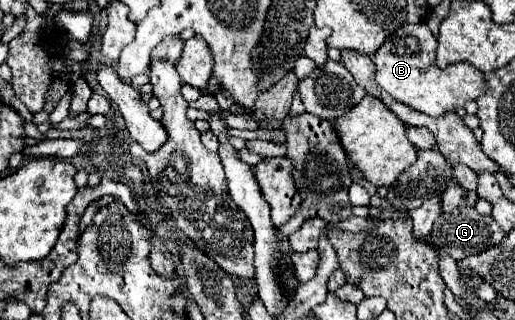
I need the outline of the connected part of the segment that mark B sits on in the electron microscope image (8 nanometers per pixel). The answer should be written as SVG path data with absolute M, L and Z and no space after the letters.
M425 23L405 25L403 37L389 37L385 45L373 55L373 63L377 67L375 79L377 83L397 101L425 113L431 117L447 115L457 107L465 107L469 101L477 101L487 91L485 75L466 62L458 62L447 66L447 69L437 67L435 51L437 51L437 37L429 31Z

